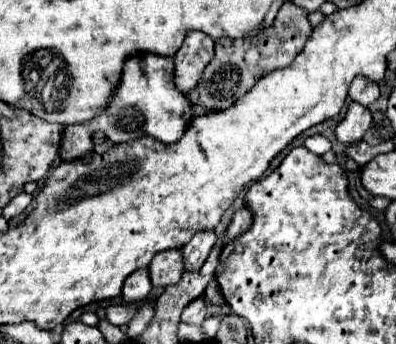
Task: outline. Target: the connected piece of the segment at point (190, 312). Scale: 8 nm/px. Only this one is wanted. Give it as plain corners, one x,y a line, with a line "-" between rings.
196,298
182,312
182,322
186,322
186,324
196,324
198,326
198,324
204,322
204,318
206,318
206,300
204,298

